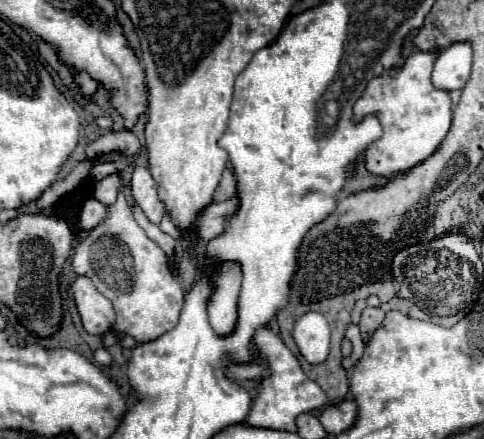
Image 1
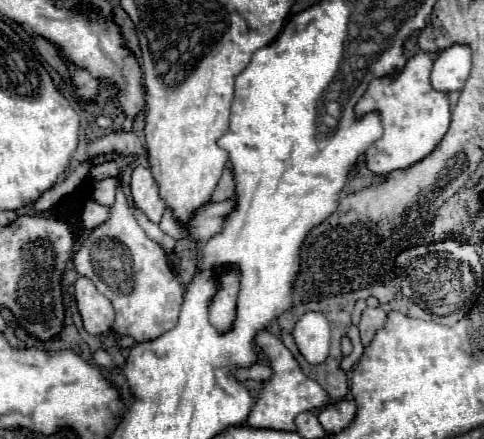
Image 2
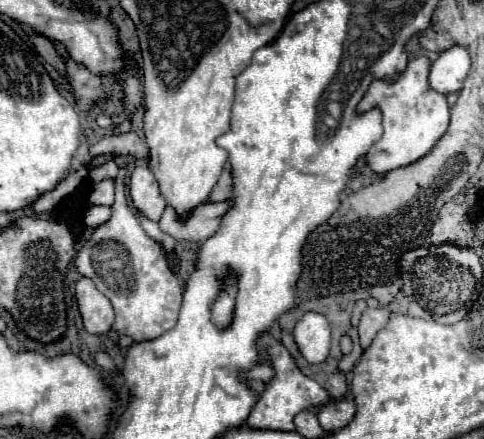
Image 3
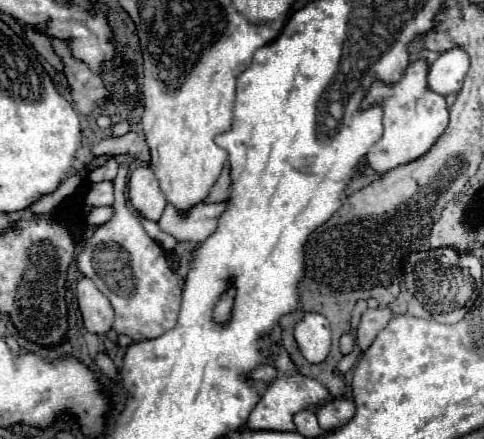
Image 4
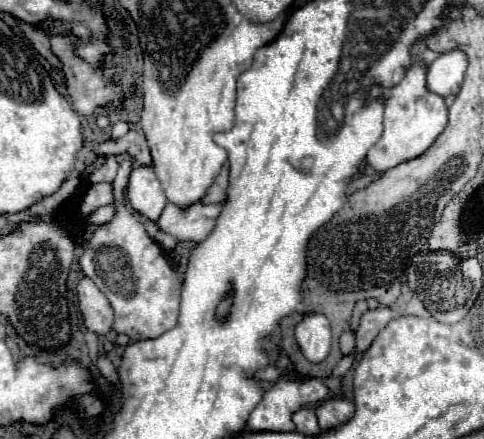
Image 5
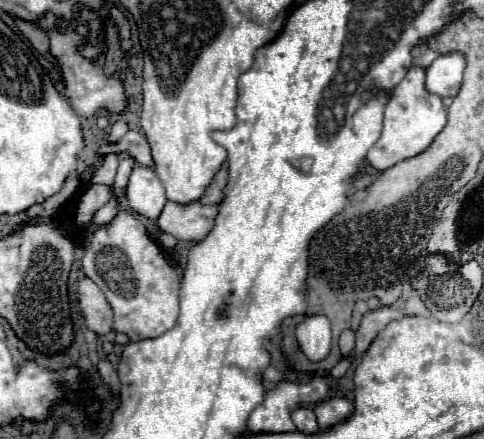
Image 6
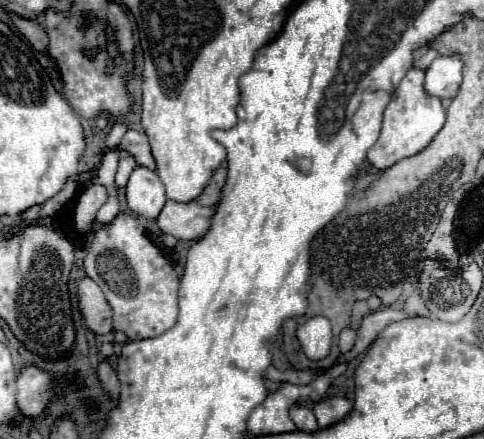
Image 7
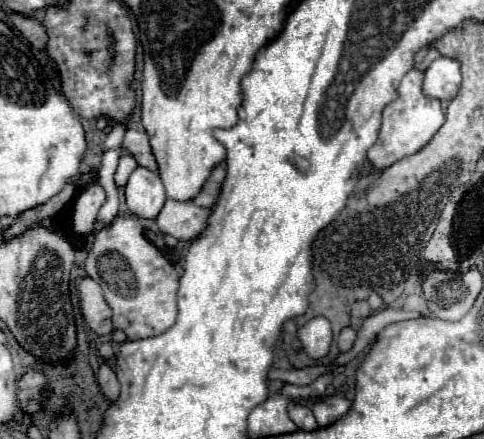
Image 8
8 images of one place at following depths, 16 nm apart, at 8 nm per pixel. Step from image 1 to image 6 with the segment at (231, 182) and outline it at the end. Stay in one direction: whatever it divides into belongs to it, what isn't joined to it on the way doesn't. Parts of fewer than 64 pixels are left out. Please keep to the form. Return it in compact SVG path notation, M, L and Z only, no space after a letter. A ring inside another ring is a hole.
M224 162L220 166L220 170L216 172L216 176L212 178L210 186L206 188L206 192L200 196L198 202L200 204L218 204L222 200L222 196L224 196L224 184L226 184L226 180L228 180L228 164Z

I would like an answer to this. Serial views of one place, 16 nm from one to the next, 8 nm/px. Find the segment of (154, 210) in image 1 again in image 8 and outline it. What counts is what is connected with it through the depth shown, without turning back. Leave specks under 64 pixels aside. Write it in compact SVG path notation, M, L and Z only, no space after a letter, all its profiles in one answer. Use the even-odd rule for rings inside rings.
M138 166L124 186L124 198L128 210L138 218L156 218L164 206L166 194L158 174L144 166Z

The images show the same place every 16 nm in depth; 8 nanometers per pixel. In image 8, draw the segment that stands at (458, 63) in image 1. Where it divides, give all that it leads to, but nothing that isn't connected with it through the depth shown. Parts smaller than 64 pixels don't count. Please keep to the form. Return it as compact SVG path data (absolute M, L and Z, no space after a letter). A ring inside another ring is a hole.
M440 56L424 70L424 94L436 100L452 100L460 88L460 64Z

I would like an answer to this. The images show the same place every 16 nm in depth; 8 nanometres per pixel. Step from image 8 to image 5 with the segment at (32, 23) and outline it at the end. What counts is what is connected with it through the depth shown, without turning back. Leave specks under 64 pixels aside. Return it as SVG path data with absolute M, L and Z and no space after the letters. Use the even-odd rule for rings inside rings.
M16 20L16 22L18 22L18 26L20 26L20 30L24 32L24 36L32 42L32 46L34 46L54 68L60 68L60 60L56 60L56 56L54 56L52 50L50 50L48 34L46 34L40 26L36 26L36 24L26 24L26 22L20 22L20 20Z

